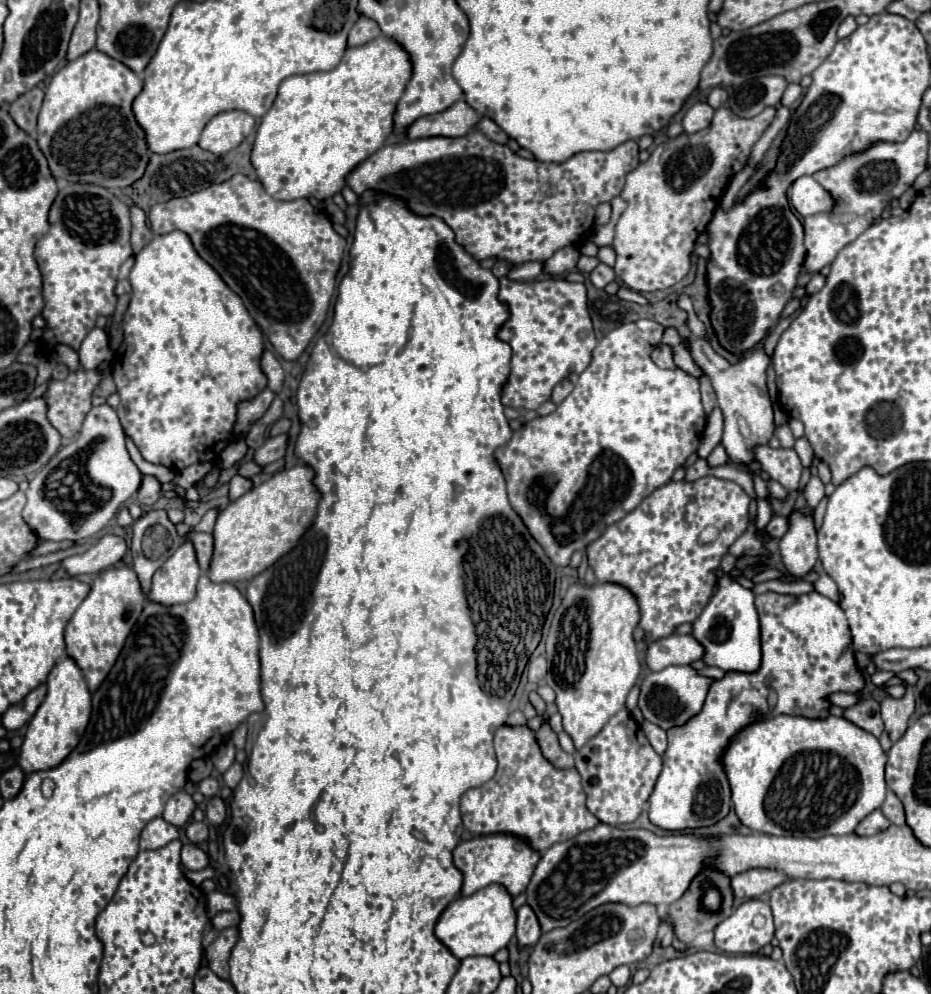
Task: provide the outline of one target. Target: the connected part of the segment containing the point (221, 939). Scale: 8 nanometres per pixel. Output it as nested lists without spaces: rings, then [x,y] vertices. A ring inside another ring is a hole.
[[[224,928],[220,930],[218,938],[206,948],[206,960],[210,970],[220,976],[220,978],[228,978],[230,968],[228,968],[228,960],[230,960],[230,952],[238,942],[238,928]]]

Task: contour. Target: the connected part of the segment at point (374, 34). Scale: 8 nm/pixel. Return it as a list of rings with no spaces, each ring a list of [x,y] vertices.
[[[362,16],[362,18],[352,26],[352,30],[350,30],[350,34],[348,34],[348,48],[352,48],[352,46],[362,46],[362,44],[366,44],[366,42],[378,38],[378,36],[380,36],[378,24],[376,24],[374,20]]]

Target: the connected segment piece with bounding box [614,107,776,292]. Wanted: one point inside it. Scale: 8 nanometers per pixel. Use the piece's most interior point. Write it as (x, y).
(671, 197)

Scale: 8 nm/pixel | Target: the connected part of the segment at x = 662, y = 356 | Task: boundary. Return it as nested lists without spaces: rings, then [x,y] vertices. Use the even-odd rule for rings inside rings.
[[[660,344],[660,346],[652,352],[652,360],[654,360],[656,366],[660,366],[660,368],[676,368],[674,356],[672,356],[672,348],[670,348],[668,344]]]

